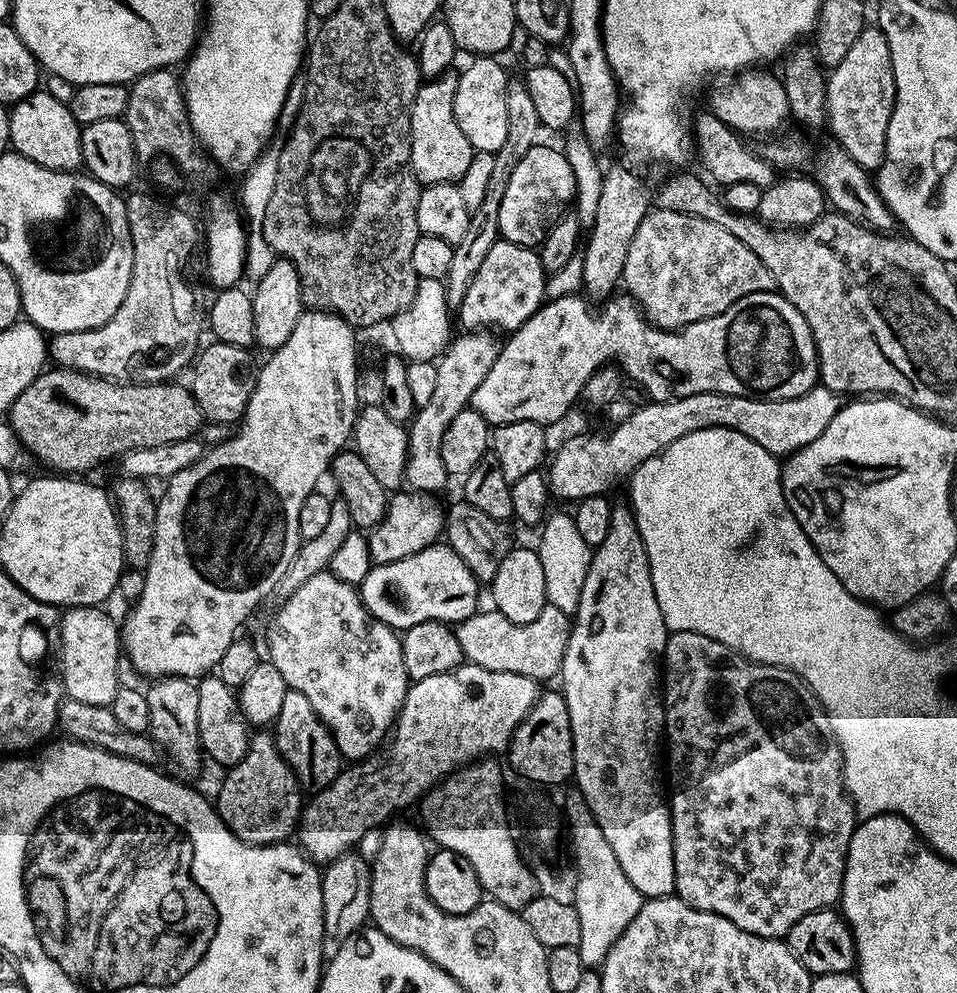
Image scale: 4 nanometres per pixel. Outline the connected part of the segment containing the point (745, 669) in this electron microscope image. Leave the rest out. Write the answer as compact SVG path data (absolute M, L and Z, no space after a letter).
M673 632L669 635L664 655L662 657L662 703L664 705L664 726L662 729L663 739L668 744L668 772L666 768L666 780L670 785L670 811L672 813L672 845L674 846L674 874L676 875L675 895L681 900L685 900L691 908L696 908L700 912L713 912L746 930L750 934L760 936L764 940L780 940L787 937L790 926L798 922L798 918L806 918L806 914L814 914L823 908L832 908L839 901L840 891L842 890L842 878L844 877L844 867L848 857L848 847L850 838L854 834L858 817L856 808L852 804L852 799L848 797L848 791L844 788L844 759L840 753L840 747L836 741L834 730L830 726L828 711L820 705L820 699L808 688L804 681L799 680L795 674L785 668L770 666L769 664L757 664L756 661L741 656L738 652L733 652L722 642L718 642L709 636L694 634L693 632Z

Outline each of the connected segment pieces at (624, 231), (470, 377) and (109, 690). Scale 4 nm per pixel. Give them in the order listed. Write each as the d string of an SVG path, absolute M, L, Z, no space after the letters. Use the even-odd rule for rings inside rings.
M616 164L612 169L609 167L605 171L602 198L598 198L598 214L590 226L589 232L592 233L589 236L587 233L586 243L582 248L584 257L582 288L593 301L603 301L617 291L624 274L624 256L634 238L634 230L638 230L649 208L650 203L648 204L648 192L644 189L644 180L634 169L627 168L624 164Z
M464 330L461 333L460 337L457 335L444 349L444 353L441 354L439 360L435 361L438 379L434 381L434 395L431 396L430 402L426 402L426 406L416 409L410 423L407 425L408 461L406 462L404 479L407 487L413 492L440 494L436 492L442 491L450 483L446 466L442 466L442 437L445 436L447 428L450 427L450 422L458 414L462 414L464 408L471 405L474 390L478 390L478 386L482 386L482 378L486 378L486 374L490 374L490 366L494 366L494 362L500 353L502 340L495 331Z
M100 606L69 608L58 625L58 675L63 695L69 700L86 702L86 706L111 706L122 685L122 628L104 610Z

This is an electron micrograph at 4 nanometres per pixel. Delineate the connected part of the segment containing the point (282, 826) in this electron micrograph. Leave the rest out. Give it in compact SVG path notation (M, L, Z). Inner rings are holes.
M260 730L251 737L246 758L227 769L214 807L220 819L247 844L282 844L297 831L302 811L302 789L290 766L280 757L276 737L271 731Z

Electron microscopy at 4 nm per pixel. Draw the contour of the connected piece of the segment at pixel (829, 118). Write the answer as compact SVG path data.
M866 26L862 34L850 46L846 58L838 62L838 66L827 73L826 83L828 85L828 102L826 105L826 124L836 143L840 144L862 166L865 170L879 169L884 161L886 150L886 130L890 126L890 118L896 101L896 83L894 82L894 66L890 58L890 46L886 42L886 34L882 34L879 27Z

